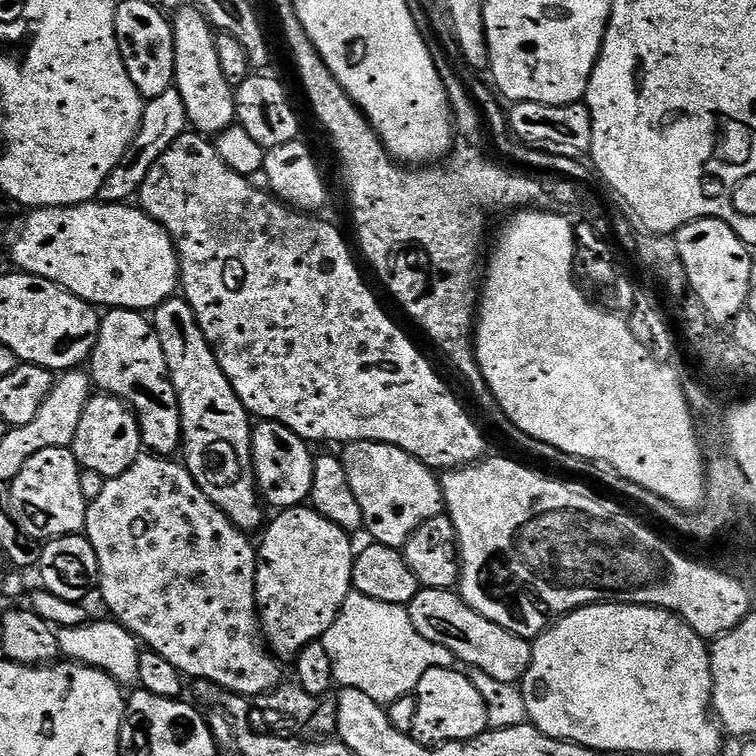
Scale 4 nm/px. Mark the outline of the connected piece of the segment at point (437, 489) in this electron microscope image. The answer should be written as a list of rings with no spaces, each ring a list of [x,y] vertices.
[[[359,440],[343,445],[342,459],[354,498],[358,498],[358,506],[362,506],[364,528],[375,543],[403,549],[410,534],[414,534],[422,522],[445,511],[441,477],[418,458],[406,454],[406,450]]]

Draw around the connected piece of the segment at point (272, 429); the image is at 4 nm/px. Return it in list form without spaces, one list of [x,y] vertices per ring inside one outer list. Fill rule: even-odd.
[[[259,421],[253,427],[252,460],[255,462],[257,488],[265,503],[276,510],[303,505],[311,495],[313,486],[313,453],[307,441],[281,423]]]

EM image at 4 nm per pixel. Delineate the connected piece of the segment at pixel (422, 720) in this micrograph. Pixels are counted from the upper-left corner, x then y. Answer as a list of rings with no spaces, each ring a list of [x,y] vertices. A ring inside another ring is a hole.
[[[438,668],[426,671],[418,682],[414,695],[418,702],[418,714],[414,718],[414,726],[410,733],[413,740],[425,746],[439,746],[442,744],[453,744],[455,740],[475,740],[483,732],[489,731],[488,707],[482,698],[482,694],[476,689],[476,683],[472,681],[471,675],[458,672],[453,668]]]

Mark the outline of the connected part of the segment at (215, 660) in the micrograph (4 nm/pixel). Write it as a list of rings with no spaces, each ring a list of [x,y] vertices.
[[[141,454],[134,463],[123,472],[123,474],[118,476],[109,477],[103,484],[105,484],[102,490],[99,492],[98,496],[95,496],[91,499],[87,510],[87,522],[85,524],[84,534],[88,538],[92,546],[94,546],[94,552],[98,555],[99,570],[100,570],[100,586],[98,589],[99,595],[102,594],[102,598],[111,611],[109,612],[113,619],[117,623],[123,625],[128,632],[130,632],[136,639],[140,640],[141,643],[144,643],[151,651],[161,654],[162,657],[166,658],[167,661],[173,663],[174,666],[177,666],[181,673],[185,677],[197,680],[206,680],[212,681],[216,685],[220,685],[223,688],[227,689],[228,692],[237,693],[239,696],[246,696],[249,698],[258,698],[264,695],[267,692],[272,691],[273,689],[279,687],[279,684],[283,681],[281,663],[276,660],[271,651],[267,650],[267,647],[263,644],[263,641],[260,639],[260,627],[259,627],[259,612],[256,606],[256,558],[258,555],[257,549],[254,547],[253,541],[252,544],[247,535],[241,532],[240,529],[235,528],[231,522],[226,518],[224,512],[220,512],[216,509],[216,506],[210,502],[210,498],[206,498],[206,494],[202,494],[202,490],[194,482],[194,478],[190,475],[187,470],[187,467],[183,463],[177,462],[175,464],[175,459],[165,458],[155,454]]]

